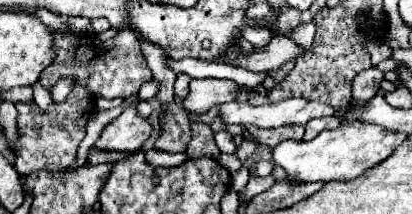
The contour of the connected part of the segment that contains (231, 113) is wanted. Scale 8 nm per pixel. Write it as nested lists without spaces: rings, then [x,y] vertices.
[[[303,98],[281,100],[279,104],[253,106],[249,102],[227,102],[217,106],[221,112],[223,124],[241,124],[241,126],[257,126],[257,128],[279,128],[287,124],[307,124],[311,118],[331,116],[331,114],[347,114],[347,110],[335,110],[321,102],[311,102]]]

